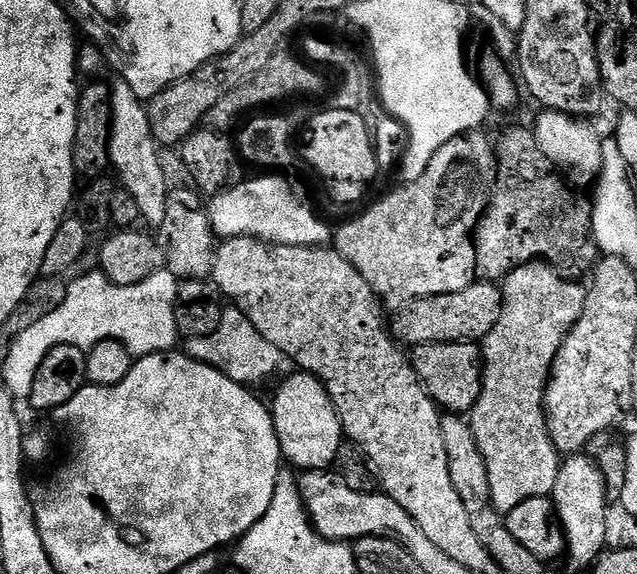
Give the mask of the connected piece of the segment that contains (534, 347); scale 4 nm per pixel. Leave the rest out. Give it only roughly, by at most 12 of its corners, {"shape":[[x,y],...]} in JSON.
{"shape":[[545,261],[501,280],[468,422],[503,513],[554,494],[556,353],[587,288]]}

